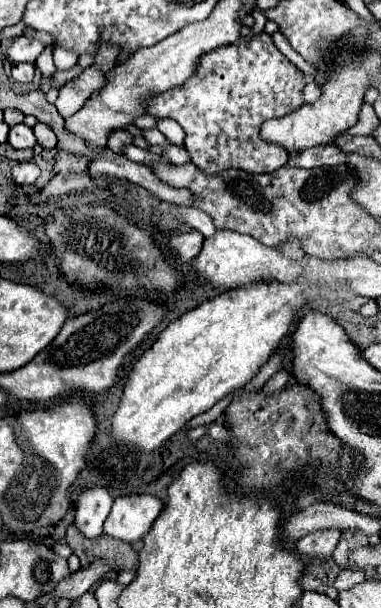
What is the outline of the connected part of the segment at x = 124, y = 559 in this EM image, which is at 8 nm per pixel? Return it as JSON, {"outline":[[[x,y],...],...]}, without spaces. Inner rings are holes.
{"outline":[[[70,525],[66,533],[66,543],[78,555],[82,567],[88,567],[100,559],[108,559],[112,565],[116,565],[116,571],[122,571],[122,567],[126,571],[138,569],[138,555],[132,545],[112,539],[108,535],[100,535],[98,539],[86,539],[74,525]]]}

